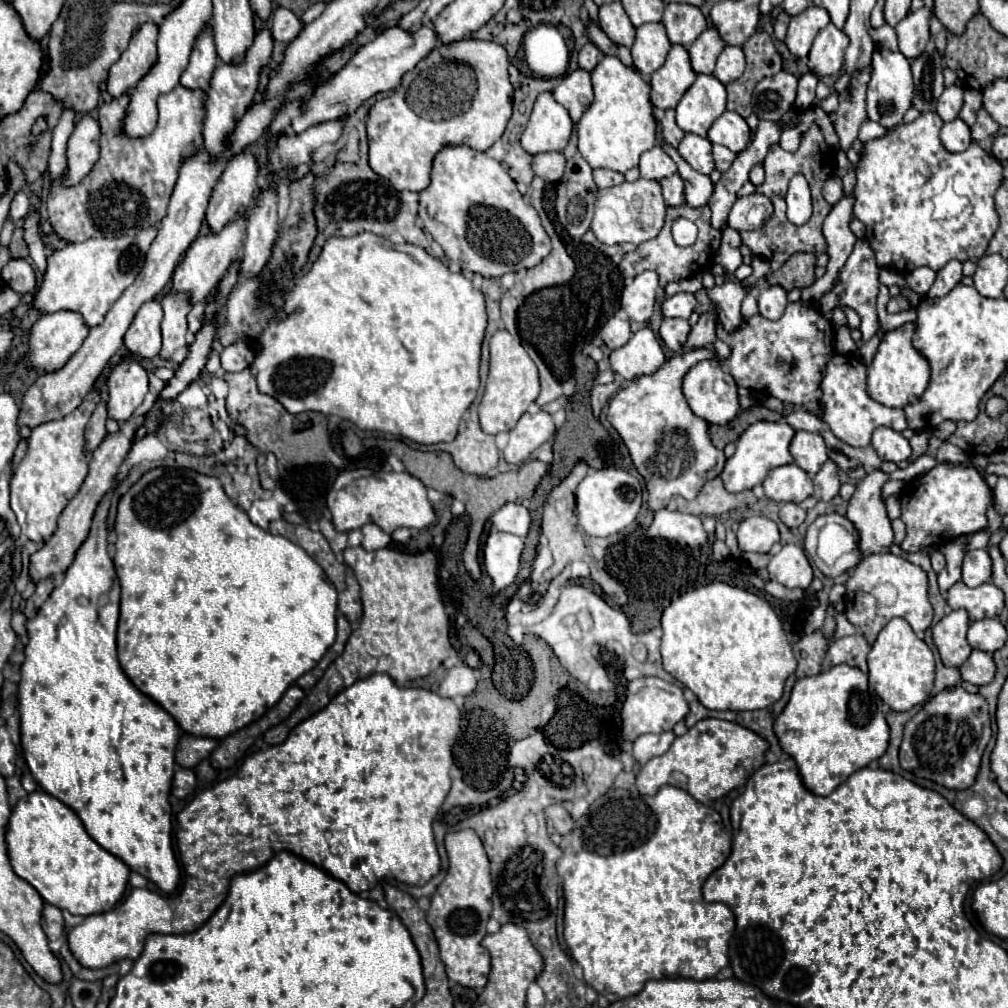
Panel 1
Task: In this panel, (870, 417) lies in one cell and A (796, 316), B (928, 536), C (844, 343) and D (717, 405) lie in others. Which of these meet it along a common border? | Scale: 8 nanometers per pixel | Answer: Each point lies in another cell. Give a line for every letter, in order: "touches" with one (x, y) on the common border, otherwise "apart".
A: touches (823, 376)
B: apart
C: touches (845, 353)
D: apart

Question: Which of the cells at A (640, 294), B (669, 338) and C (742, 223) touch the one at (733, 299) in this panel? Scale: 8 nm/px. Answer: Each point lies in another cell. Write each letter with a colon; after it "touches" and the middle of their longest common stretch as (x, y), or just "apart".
A: apart
B: apart
C: apart

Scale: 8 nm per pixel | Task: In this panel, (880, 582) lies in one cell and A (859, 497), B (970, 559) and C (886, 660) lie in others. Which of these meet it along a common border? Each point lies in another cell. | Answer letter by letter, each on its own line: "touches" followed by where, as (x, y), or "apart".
A: touches (876, 552)
B: apart
C: touches (892, 619)

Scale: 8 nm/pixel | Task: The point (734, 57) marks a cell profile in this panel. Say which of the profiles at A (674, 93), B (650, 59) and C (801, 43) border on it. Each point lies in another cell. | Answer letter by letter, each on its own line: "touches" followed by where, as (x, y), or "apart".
A: apart
B: apart
C: apart

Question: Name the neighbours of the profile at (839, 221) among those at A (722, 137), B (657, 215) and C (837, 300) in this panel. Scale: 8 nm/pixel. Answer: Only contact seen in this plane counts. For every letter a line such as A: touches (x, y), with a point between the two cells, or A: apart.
A: apart
B: apart
C: touches (839, 270)

